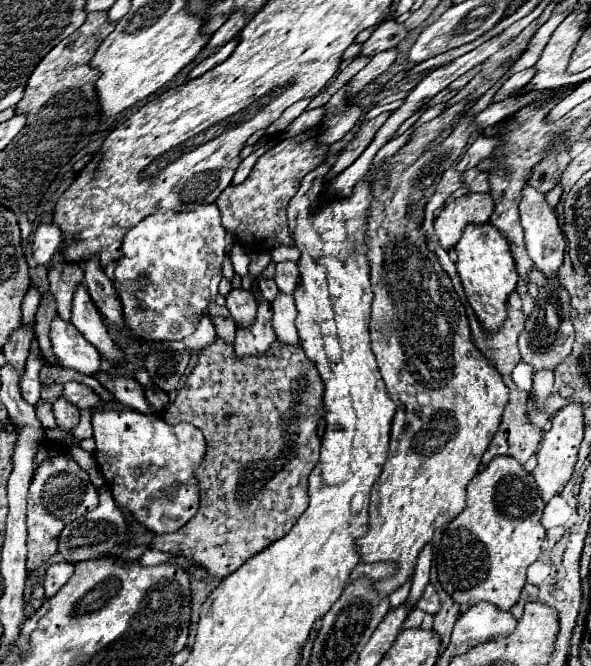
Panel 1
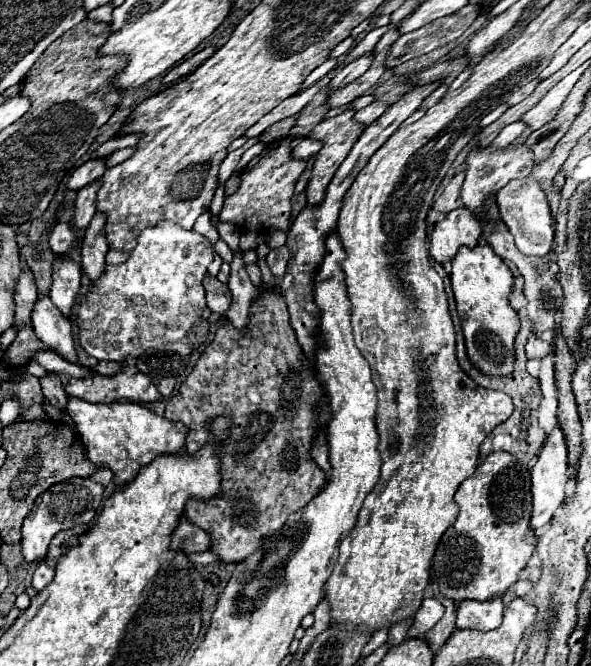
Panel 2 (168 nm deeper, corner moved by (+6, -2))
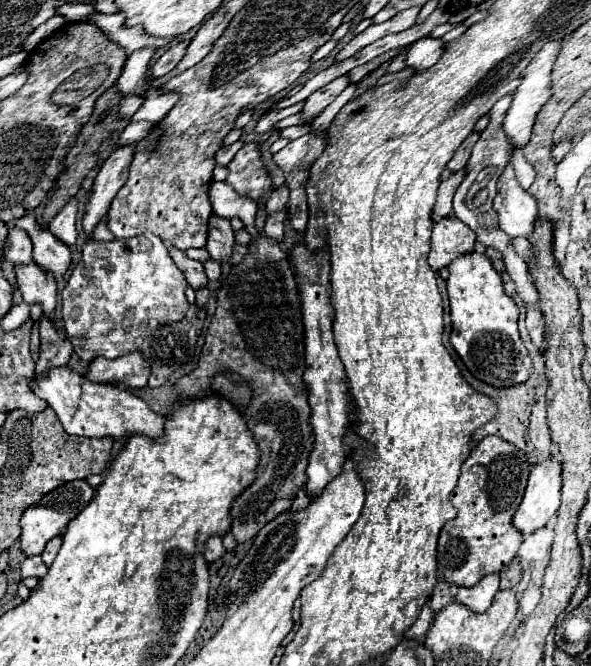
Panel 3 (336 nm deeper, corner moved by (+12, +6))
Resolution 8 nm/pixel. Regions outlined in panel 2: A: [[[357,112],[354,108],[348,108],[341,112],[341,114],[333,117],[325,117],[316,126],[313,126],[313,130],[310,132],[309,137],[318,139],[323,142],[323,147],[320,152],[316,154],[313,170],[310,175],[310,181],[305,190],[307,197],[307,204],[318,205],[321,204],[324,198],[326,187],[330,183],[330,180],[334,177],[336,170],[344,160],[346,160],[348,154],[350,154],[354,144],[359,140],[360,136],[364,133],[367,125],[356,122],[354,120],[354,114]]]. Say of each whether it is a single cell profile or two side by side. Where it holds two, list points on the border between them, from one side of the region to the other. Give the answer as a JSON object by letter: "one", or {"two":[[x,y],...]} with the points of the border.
{"A":"one"}

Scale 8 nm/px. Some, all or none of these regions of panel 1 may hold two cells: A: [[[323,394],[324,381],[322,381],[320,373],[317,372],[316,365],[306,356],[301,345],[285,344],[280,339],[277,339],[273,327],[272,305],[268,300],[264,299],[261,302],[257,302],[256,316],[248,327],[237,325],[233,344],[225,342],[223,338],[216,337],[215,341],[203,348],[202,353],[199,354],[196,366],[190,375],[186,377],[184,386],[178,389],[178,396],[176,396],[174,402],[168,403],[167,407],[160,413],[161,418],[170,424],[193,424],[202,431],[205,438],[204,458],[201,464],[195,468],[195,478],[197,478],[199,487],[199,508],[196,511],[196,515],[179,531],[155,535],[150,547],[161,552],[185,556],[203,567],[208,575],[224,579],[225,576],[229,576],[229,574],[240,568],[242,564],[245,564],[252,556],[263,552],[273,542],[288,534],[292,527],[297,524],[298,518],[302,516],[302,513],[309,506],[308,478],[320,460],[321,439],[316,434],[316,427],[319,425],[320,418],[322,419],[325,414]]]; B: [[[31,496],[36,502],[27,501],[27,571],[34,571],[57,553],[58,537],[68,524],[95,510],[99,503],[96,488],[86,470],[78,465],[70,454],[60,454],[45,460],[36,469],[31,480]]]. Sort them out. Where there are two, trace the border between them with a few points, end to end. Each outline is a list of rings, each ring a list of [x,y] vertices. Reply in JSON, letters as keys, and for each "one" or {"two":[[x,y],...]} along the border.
{"A":{"two":[[277,339],[264,353],[259,355],[239,356],[235,353],[233,344]]},"B":"one"}

